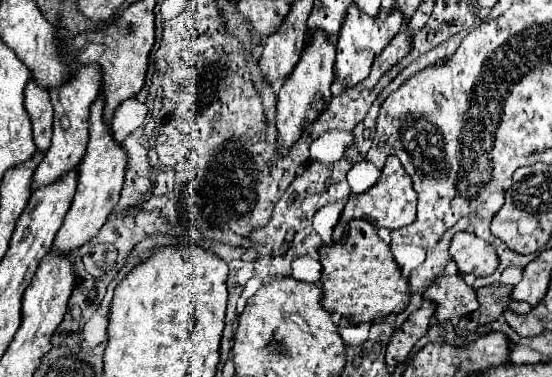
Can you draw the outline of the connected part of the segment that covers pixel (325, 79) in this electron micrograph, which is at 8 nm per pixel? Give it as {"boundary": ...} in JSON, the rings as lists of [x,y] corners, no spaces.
{"boundary":[[[315,39],[311,47],[305,49],[299,63],[295,65],[291,77],[283,83],[281,91],[277,93],[277,139],[275,151],[279,157],[287,155],[301,133],[321,115],[321,111],[331,101],[331,83],[335,79],[333,73],[335,63],[335,45],[323,43],[323,39]]]}

